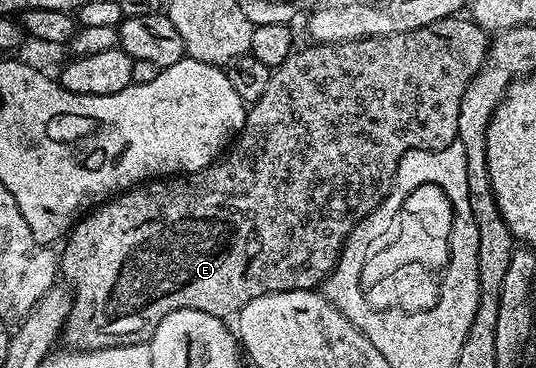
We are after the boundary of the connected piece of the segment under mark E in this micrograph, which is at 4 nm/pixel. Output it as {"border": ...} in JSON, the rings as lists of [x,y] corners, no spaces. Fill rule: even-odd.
{"border":[[[452,17],[433,21],[433,25],[425,25],[409,33],[378,35],[344,43],[315,43],[310,46],[303,47],[300,51],[299,48],[292,50],[288,58],[272,70],[269,86],[257,102],[250,104],[243,130],[226,154],[200,171],[188,171],[174,177],[160,177],[140,183],[88,210],[71,228],[62,244],[63,255],[61,251],[61,275],[68,279],[66,282],[73,292],[69,317],[61,336],[63,343],[75,347],[76,352],[147,343],[153,337],[157,325],[161,325],[161,321],[165,321],[165,317],[177,309],[197,309],[227,321],[237,316],[249,301],[262,294],[283,290],[316,290],[335,270],[339,254],[343,252],[345,241],[353,229],[362,219],[369,217],[369,213],[373,213],[373,209],[377,209],[391,192],[401,157],[410,151],[445,149],[458,140],[457,113],[461,109],[461,97],[465,97],[469,81],[487,61],[489,35],[470,17]]]}

